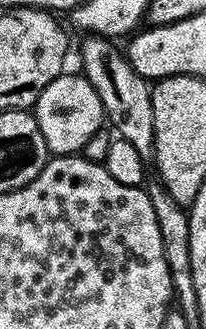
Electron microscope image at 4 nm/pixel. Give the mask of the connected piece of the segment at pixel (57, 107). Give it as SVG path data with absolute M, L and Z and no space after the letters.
M82 73L57 75L40 93L38 102L32 108L34 120L44 133L46 148L51 156L76 155L97 131L103 130L104 114L100 97Z

